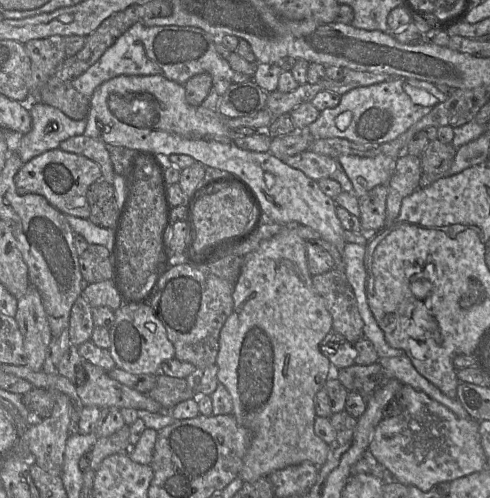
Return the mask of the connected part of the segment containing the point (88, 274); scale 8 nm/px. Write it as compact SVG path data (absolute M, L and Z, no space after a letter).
M90 244L79 256L79 269L85 284L103 280L112 280L114 282L113 251L103 245Z

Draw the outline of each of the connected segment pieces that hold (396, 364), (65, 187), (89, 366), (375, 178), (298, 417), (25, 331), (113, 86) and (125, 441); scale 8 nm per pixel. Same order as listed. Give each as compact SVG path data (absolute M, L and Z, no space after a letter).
M406 355L379 358L378 362L390 379L397 379L403 385L407 384L418 391L424 392L433 400L450 409L459 418L471 418L457 399L448 397L429 380L423 377L415 369L411 360Z
M56 148L23 163L14 177L14 182L19 194L42 195L64 215L88 219L90 207L86 196L87 190L92 183L101 178L102 172L97 163L85 156Z
M84 359L81 366L76 367L76 377L77 383L70 382L75 386L84 406L134 408L153 413L165 411L162 405L148 394L110 378L104 369Z
M380 154L373 158L341 155L336 160L350 179L355 196L359 197L376 186L387 184L396 159Z
M284 226L278 234L261 241L256 250L243 257L233 301L233 311L220 332L216 365L218 381L232 397L234 416L252 433L239 476L244 482L254 482L271 472L305 461L321 467L328 460L332 446L314 431L317 417L314 399L337 369L320 349L325 336L333 330L333 320L325 300L313 286L306 259L306 241L297 235L293 226Z
M30 284L26 293L17 300L15 320L23 336L24 348L27 355L27 366L33 371L41 371L52 334L40 293L35 286Z
M119 75L101 84L90 97L90 109L83 135L102 141L106 145L119 145L140 155L155 155L165 159L171 154L185 154L204 167L227 171L226 174L243 179L255 192L267 221L280 225L304 225L321 235L321 239L335 245L342 253L345 229L336 214L337 204L319 188L317 182L302 171L292 168L273 156L269 151L254 152L237 147L226 119L218 111L201 105L191 106L186 101L185 87L160 75Z
M130 425L107 437L99 437L93 447L83 457L88 458L89 467L97 471L101 462L108 456L118 453L129 453L132 445L129 442Z

